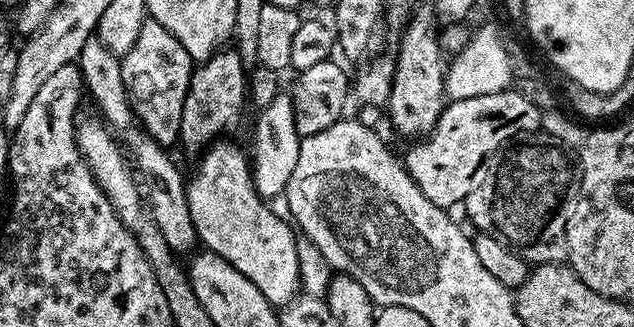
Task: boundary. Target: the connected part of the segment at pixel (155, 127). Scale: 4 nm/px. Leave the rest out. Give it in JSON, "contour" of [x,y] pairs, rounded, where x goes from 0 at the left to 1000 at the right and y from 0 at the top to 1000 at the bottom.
{"contour":[[[230,58],[219,116],[200,168],[189,174],[194,251],[203,291],[205,324],[222,388],[256,446],[279,440],[289,373],[289,312],[295,300],[298,254],[304,235],[308,190],[289,153],[268,98],[257,92],[251,67]]]}

